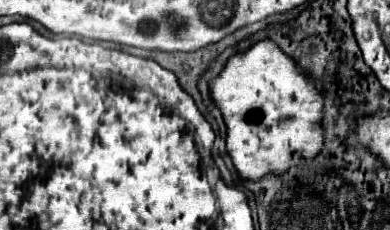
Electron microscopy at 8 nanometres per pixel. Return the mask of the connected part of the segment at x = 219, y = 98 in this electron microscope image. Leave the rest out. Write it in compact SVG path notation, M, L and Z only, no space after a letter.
M262 40L254 44L246 54L232 56L226 68L220 72L220 76L212 80L210 92L214 102L222 110L228 128L226 148L240 176L262 178L268 172L282 174L286 168L290 168L294 150L300 150L304 158L312 158L322 150L322 128L320 128L322 108L324 108L322 94L314 88L314 84L310 84L310 80L306 80L304 72L298 72L294 68L294 60L290 60L290 56L286 56L272 40Z

